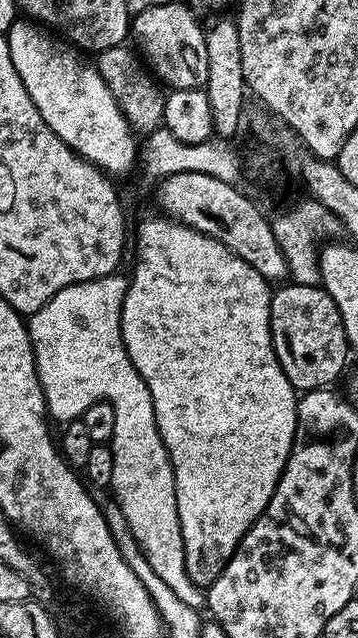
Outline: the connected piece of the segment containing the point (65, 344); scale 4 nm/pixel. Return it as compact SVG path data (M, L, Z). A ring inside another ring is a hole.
M121 274L95 278L87 282L75 282L55 294L37 312L28 317L27 327L33 343L37 377L45 395L46 413L54 421L64 421L69 408L83 410L100 400L107 400L115 410L115 434L111 441L115 458L115 474L111 485L111 493L121 507L121 516L129 527L131 535L137 539L141 552L145 555L148 571L154 571L163 578L172 593L182 602L201 610L207 604L206 589L191 582L191 574L187 574L185 561L185 543L179 526L179 510L175 498L175 478L173 467L169 461L167 450L163 446L163 438L159 434L159 426L155 422L155 406L151 402L151 390L147 390L147 382L135 370L131 358L125 349L121 333L121 311L125 295L129 289L129 281Z

